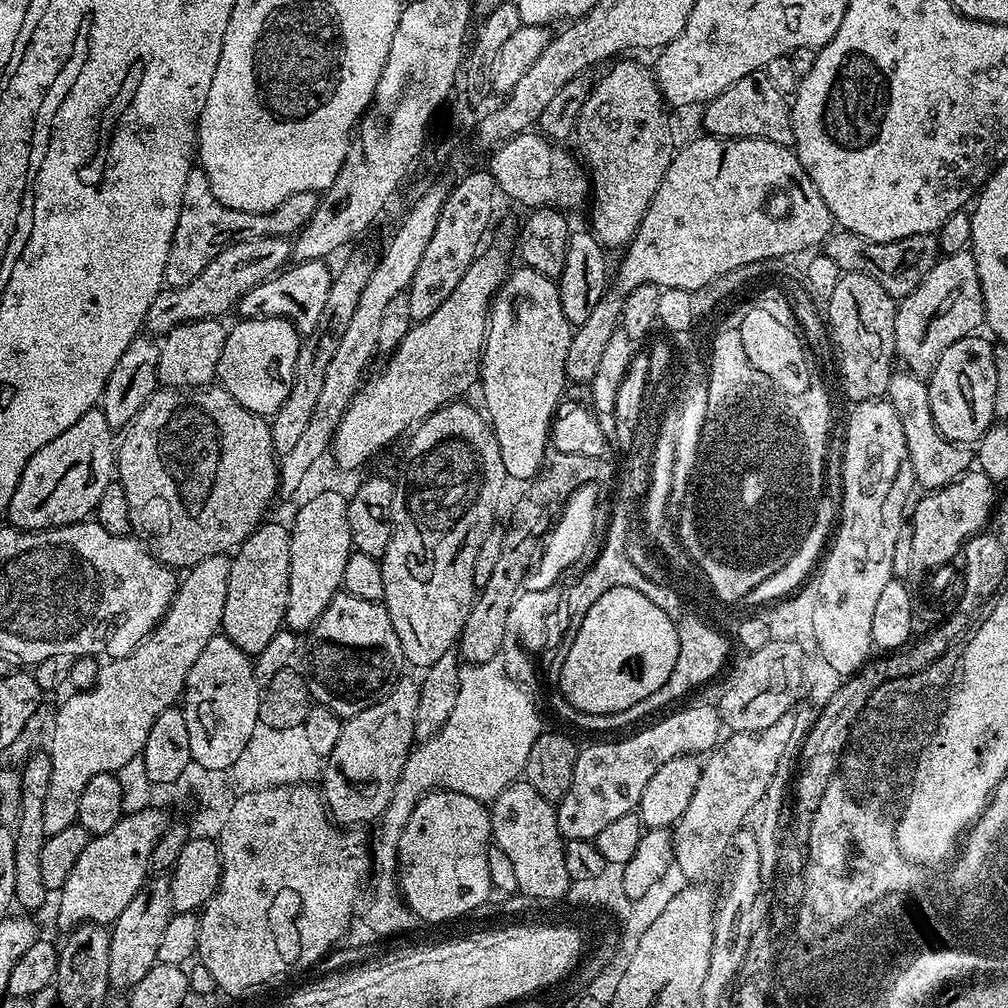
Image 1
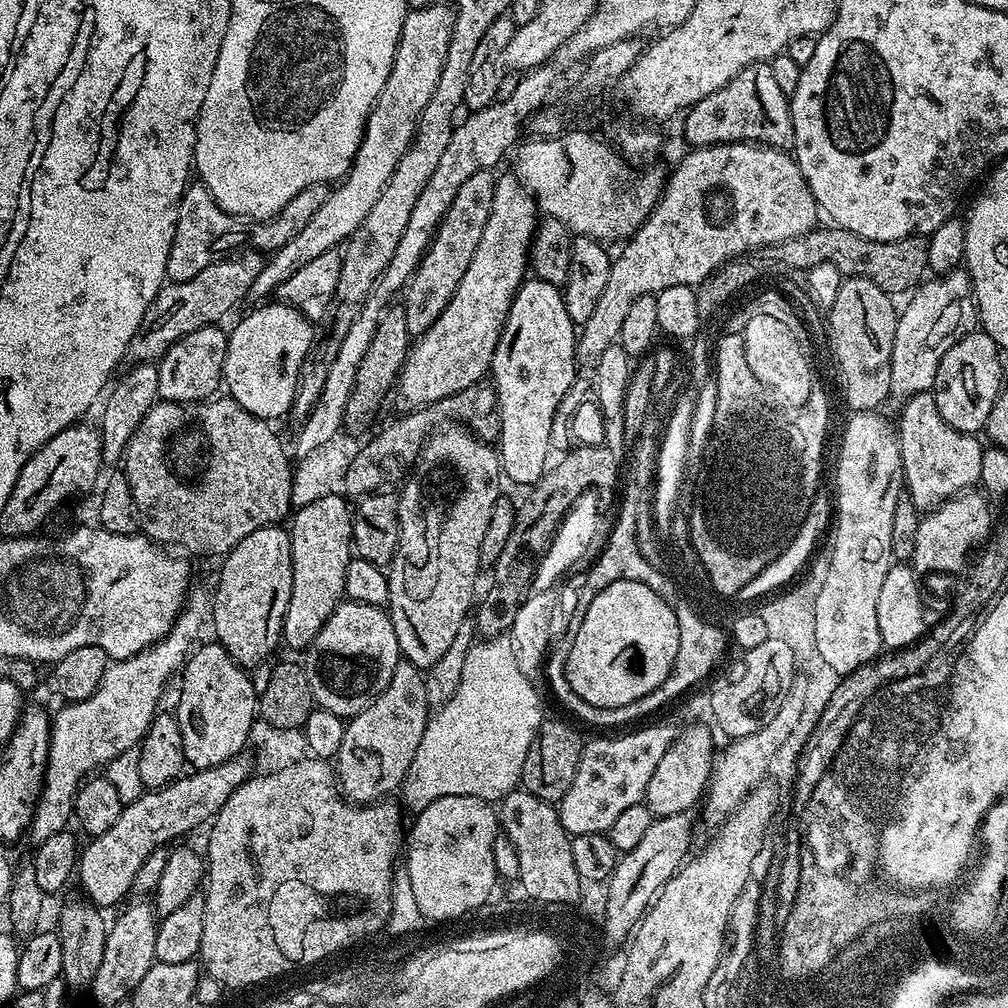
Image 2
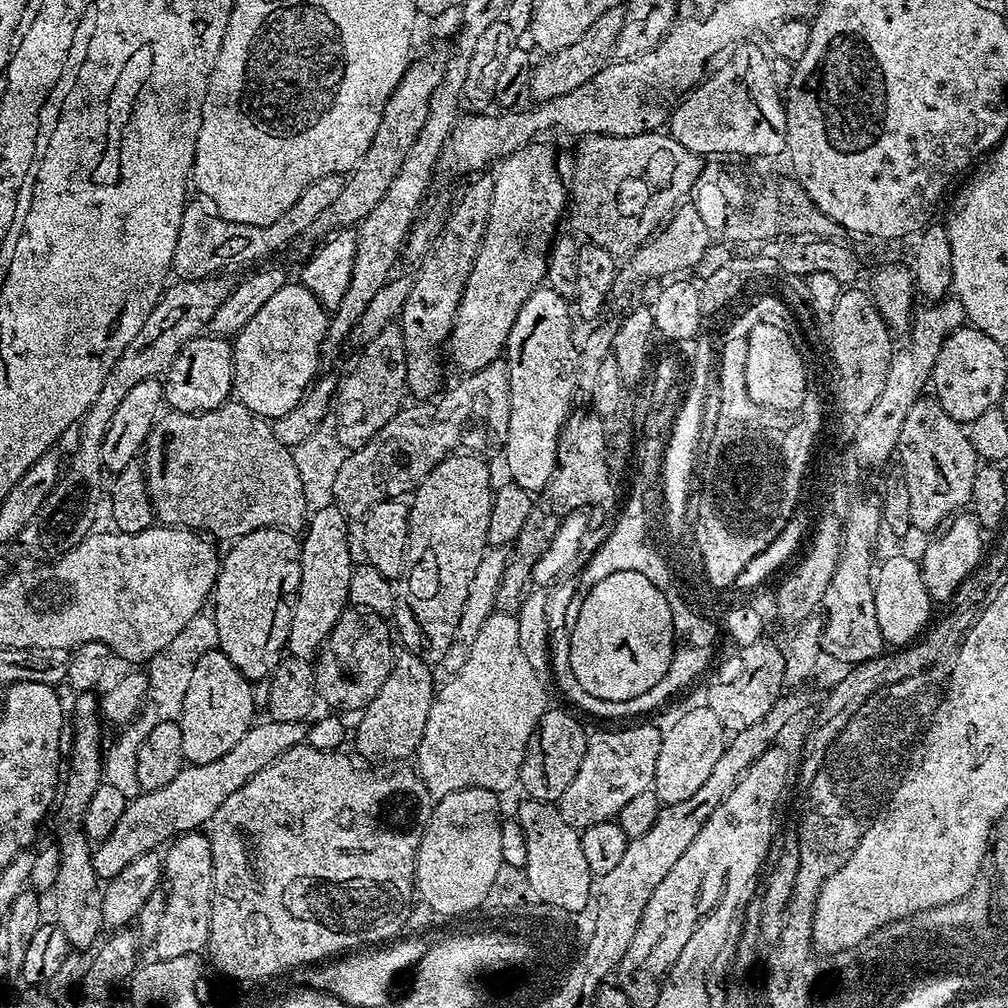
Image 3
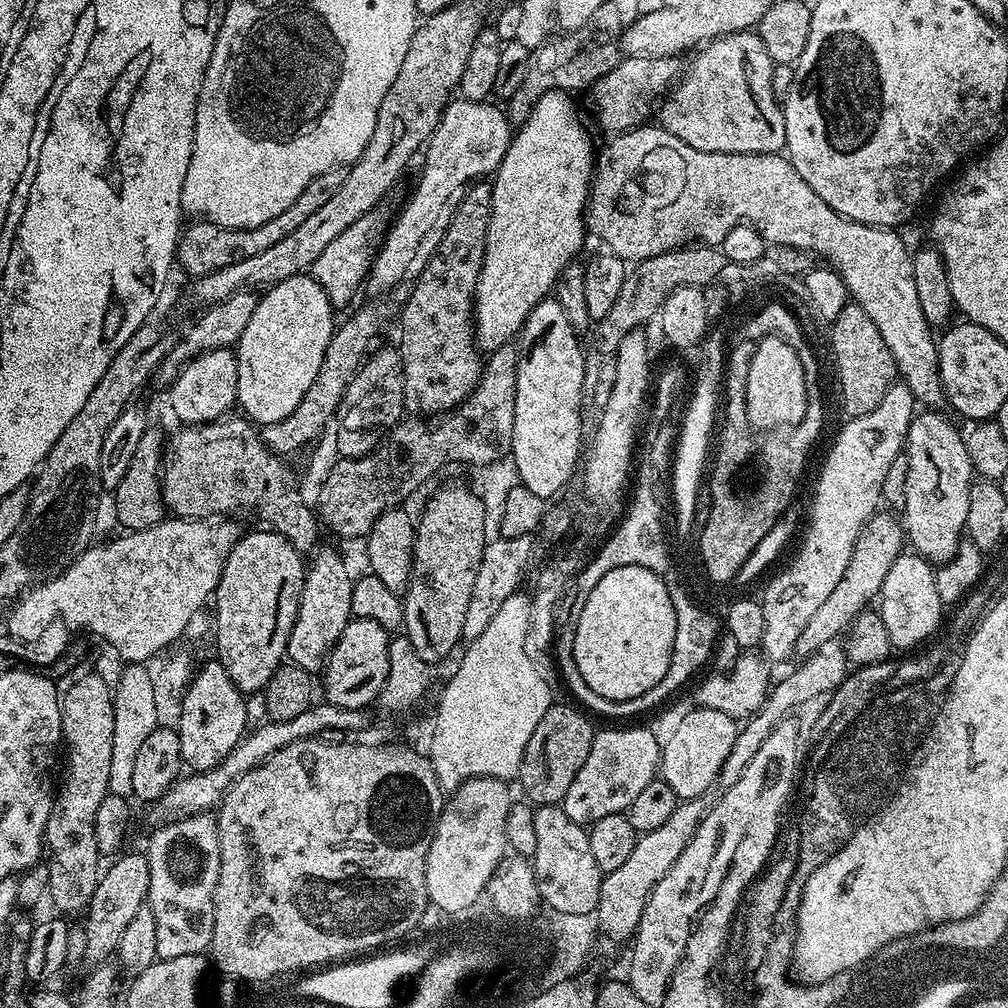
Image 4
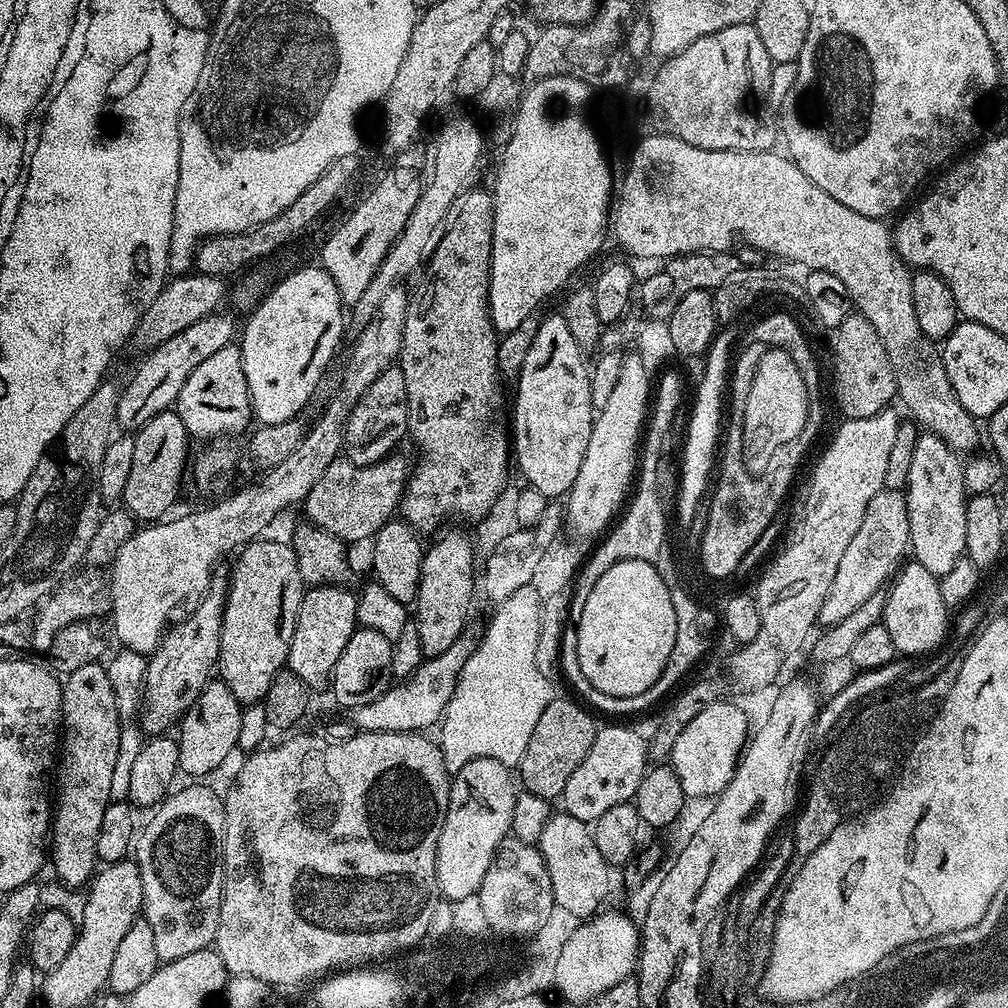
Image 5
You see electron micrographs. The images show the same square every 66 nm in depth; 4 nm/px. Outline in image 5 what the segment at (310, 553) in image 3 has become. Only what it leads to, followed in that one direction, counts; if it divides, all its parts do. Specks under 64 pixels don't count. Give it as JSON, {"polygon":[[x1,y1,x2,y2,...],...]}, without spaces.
{"polygon":[[335,584,312,586,305,591,300,603,286,668,287,671,298,674,298,678,302,678,302,682,306,682,309,689,316,690,323,684,325,687,331,681,338,657,357,630,357,593,347,592,346,589,347,587]]}

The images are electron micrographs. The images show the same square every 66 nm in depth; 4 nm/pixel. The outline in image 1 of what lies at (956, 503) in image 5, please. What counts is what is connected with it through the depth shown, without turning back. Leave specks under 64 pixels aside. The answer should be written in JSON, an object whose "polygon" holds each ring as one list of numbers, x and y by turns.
{"polygon":[[907,370,893,371,886,396,891,400,898,414,898,422,902,422,904,427,906,446,912,463,912,474,919,487,921,484,924,490,941,488,952,480,957,480,963,472,973,467,973,449,956,444,953,440,947,440,938,430,938,426,934,426,934,414,930,414,928,385,921,377]]}

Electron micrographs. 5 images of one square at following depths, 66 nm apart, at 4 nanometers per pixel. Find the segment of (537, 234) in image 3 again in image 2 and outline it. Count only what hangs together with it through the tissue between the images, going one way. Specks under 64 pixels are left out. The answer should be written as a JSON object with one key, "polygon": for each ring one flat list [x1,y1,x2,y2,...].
{"polygon":[[501,175,496,181,494,206,486,230,482,230,482,242,478,242,478,250,474,250,474,258,470,258,470,267,462,274,454,298,408,351,398,379,398,392,409,409,450,398,466,390,466,386,481,383,491,373,494,350,512,300,530,268,530,249,538,227,536,197,512,176]]}

